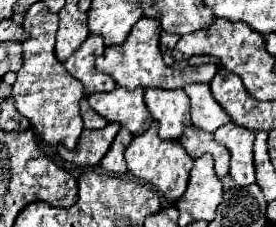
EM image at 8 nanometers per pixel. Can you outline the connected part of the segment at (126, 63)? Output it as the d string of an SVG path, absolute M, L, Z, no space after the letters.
M142 17L126 37L126 41L118 47L106 47L104 55L96 59L96 69L104 71L114 77L114 81L126 89L134 87L160 87L160 89L182 89L188 83L210 83L212 77L216 75L218 67L214 63L198 65L198 67L186 67L182 71L170 69L160 53L160 25L158 19Z

